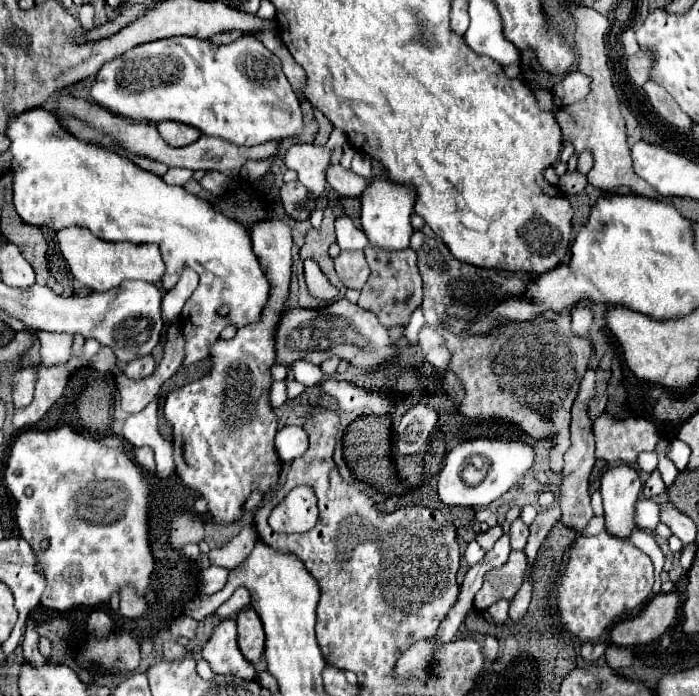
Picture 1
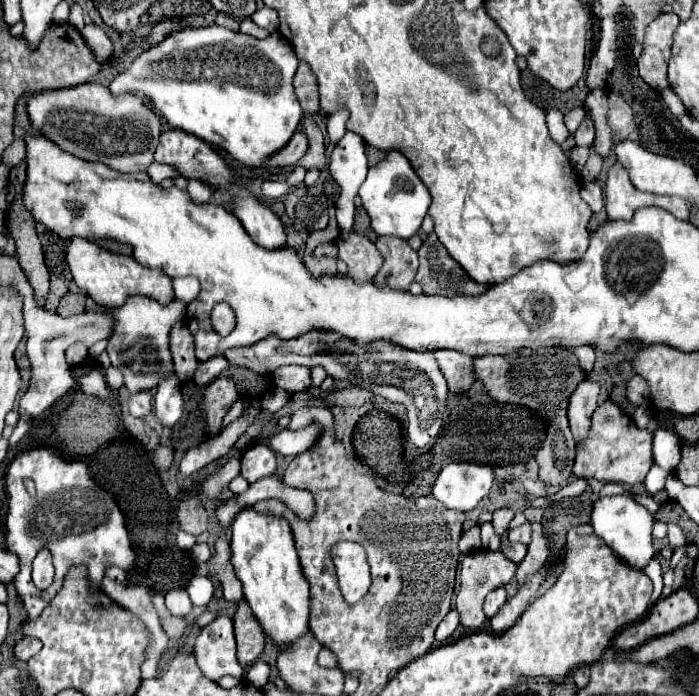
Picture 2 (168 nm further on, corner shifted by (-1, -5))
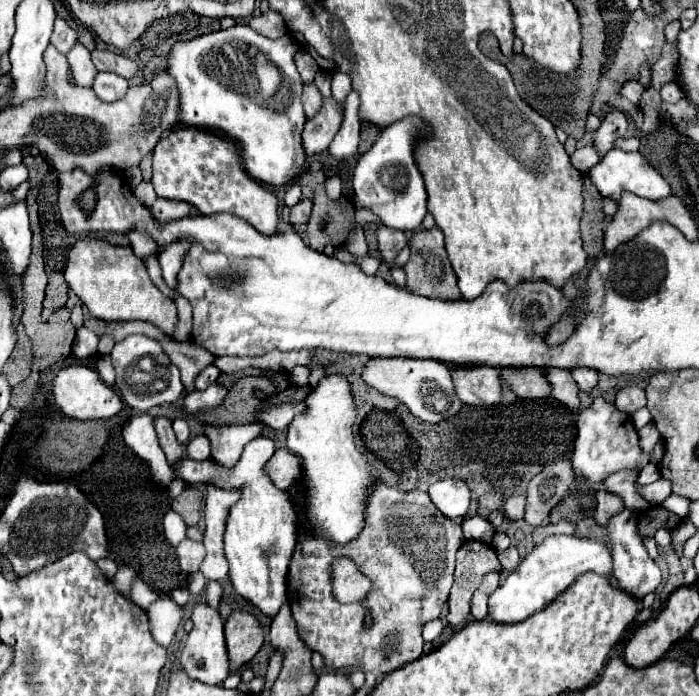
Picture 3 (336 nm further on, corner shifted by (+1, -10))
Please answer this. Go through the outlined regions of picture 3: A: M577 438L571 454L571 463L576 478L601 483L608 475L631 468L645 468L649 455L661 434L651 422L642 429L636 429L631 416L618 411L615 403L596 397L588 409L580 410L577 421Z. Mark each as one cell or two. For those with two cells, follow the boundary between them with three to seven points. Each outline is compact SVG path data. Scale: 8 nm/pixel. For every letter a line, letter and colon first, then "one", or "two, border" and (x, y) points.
A: two, border (638, 430), (638, 447), (647, 456)

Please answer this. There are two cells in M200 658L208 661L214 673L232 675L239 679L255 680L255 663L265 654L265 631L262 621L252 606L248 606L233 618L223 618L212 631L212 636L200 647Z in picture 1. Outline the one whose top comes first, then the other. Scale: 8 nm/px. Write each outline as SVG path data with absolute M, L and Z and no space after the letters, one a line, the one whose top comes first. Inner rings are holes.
M248 606L234 617L237 623L238 648L245 661L255 663L265 654L265 631L262 621L252 606Z
M223 618L212 631L212 636L200 647L200 658L208 661L214 673L232 675L239 679L255 680L254 665L245 661L237 642L235 618Z

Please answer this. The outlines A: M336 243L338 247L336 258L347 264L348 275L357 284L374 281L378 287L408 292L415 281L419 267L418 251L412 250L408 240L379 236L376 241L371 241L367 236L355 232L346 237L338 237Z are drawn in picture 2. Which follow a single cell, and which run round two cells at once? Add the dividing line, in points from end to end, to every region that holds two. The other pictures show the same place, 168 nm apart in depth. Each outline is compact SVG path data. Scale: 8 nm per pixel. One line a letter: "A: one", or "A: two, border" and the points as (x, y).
A: two, border (374, 241), (373, 243), (382, 258), (382, 264), (374, 280)

